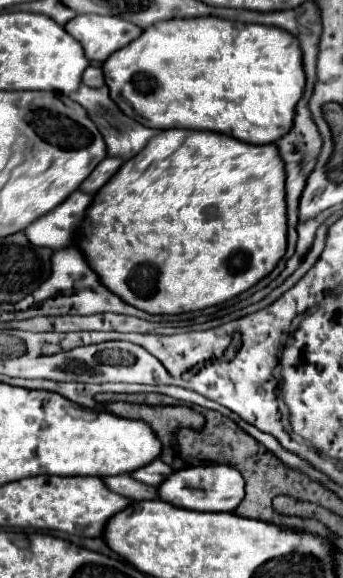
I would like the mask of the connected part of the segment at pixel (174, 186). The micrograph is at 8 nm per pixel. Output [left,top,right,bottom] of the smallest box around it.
[77,129,287,315]

